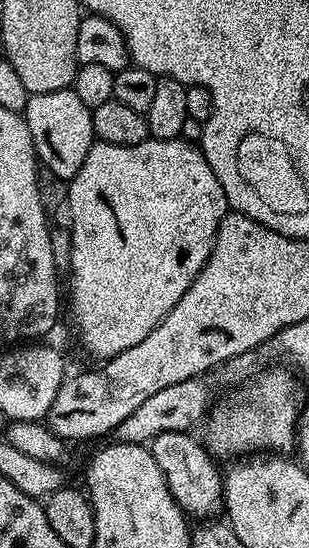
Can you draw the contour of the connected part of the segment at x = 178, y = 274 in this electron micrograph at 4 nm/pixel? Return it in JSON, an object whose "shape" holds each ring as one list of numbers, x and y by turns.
{"shape":[[147,139,120,147,112,143,98,141,88,151,88,159,84,159,84,167,71,177,69,182,71,201,71,259,68,268,70,274,70,317,74,320,74,325,78,328,78,337,82,340,82,345,94,357,109,359,120,355,120,351,128,351,128,347,136,347,140,339,148,335,180,303,184,291,192,287,196,275,206,265,208,255,214,246,214,236,218,234,218,225,223,221,228,212,224,187,220,187,220,179,212,175,212,167,208,167,208,159,204,159,201,148,197,144,184,141,156,141]]}

